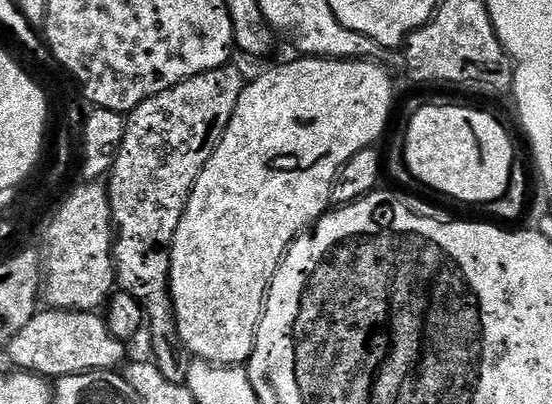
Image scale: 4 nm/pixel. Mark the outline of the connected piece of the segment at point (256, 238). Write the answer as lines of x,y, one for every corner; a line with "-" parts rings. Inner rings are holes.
304,56
303,61
291,61
288,65
279,65
268,73
263,73
255,82
244,84
241,99
237,99
237,107
233,111
233,119
229,119
227,129
219,145
213,151
209,163
201,171
197,183
191,192
189,203
181,215
181,223
177,227
175,242
171,245
171,294
173,307
177,315
177,327
181,331
181,339
192,358
208,361
216,366
242,366
251,360
251,352
255,349
255,336
263,318
263,306
267,303
267,292
271,290
271,281
279,270
279,264
287,253
291,242
315,224
332,204
331,190
335,188
335,180
339,178
339,170
353,155
362,149
370,149
383,137
387,129
387,120
391,117
391,104
395,101
395,89
391,86
391,77
386,68
374,65
372,61
336,61
326,57

